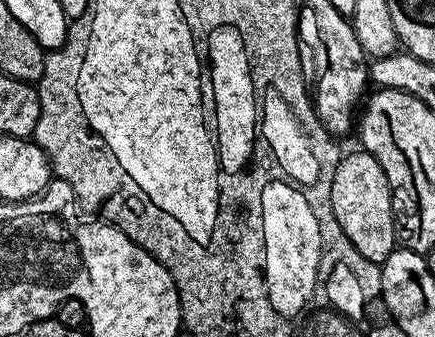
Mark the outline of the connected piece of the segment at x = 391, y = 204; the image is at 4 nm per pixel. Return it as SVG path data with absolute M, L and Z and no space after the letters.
M355 148L342 155L332 184L332 208L349 240L357 244L361 256L376 264L385 264L399 242L399 229L395 227L395 190L379 155L374 149L363 149Z

